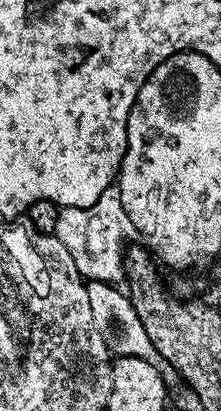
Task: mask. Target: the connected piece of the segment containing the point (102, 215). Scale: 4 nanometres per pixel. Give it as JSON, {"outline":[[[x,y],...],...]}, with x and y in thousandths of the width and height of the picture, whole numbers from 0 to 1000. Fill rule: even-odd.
{"outline":[[[534,450],[484,457],[407,504],[285,501],[244,562],[271,596],[299,601],[317,630],[335,630],[335,650],[367,674],[398,684],[493,689],[538,686],[534,679],[561,674],[561,591],[597,579],[615,582],[620,572],[602,538],[552,504],[548,460]]]}

